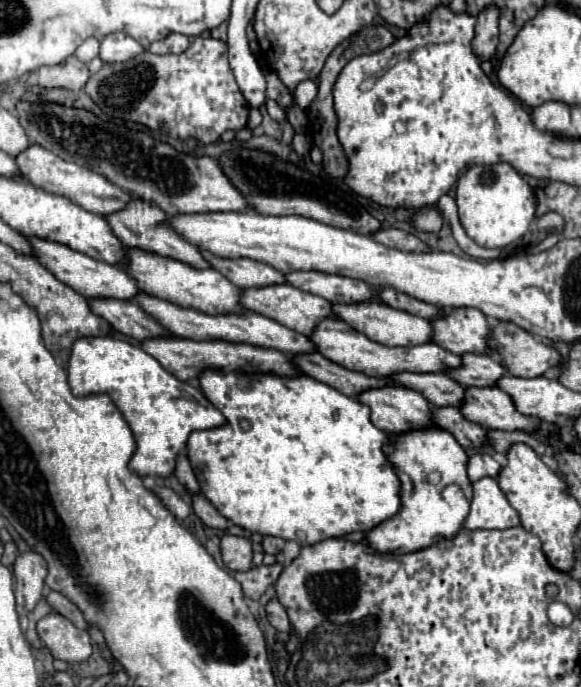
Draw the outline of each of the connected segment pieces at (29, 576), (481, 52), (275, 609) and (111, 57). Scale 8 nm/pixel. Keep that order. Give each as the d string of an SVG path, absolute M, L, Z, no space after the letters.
M24 553L18 555L14 563L14 593L16 593L16 603L18 603L18 615L26 617L36 603L42 597L44 589L44 577L46 577L46 563L38 553Z
M488 7L478 15L472 51L474 55L478 55L478 59L488 61L496 53L496 45L498 45L498 9Z
M272 599L272 601L266 605L266 613L268 613L268 621L270 621L272 627L276 627L276 629L282 631L282 633L290 633L290 631L292 631L288 613L286 613L286 609L278 603L278 599Z
M112 33L100 43L100 59L104 63L120 63L130 61L144 53L144 47L126 33Z

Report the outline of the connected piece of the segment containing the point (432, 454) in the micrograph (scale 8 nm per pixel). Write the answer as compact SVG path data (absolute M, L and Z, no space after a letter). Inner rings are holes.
M426 427L426 431L406 431L406 435L388 435L390 443L384 445L384 455L394 467L400 481L400 511L372 527L364 543L378 553L412 553L424 549L440 539L454 537L470 511L472 483L466 475L468 455L458 445L454 435L440 427ZM440 471L442 481L430 485L426 475Z

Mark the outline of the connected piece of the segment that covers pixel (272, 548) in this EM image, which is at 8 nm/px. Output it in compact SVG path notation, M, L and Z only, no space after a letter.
M264 537L264 541L262 541L264 551L266 553L272 553L272 555L280 553L284 549L284 545L286 545L286 541L284 539L278 539L278 537Z

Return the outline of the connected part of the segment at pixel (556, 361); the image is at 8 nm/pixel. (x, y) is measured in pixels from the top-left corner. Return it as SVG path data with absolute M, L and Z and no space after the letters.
M500 321L492 331L502 365L516 377L540 377L560 365L560 355L550 345L518 325Z

